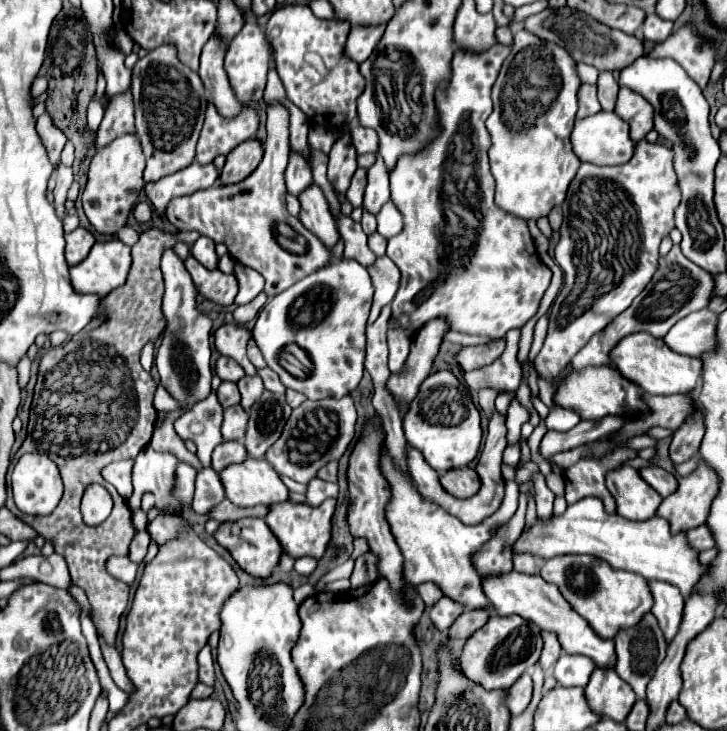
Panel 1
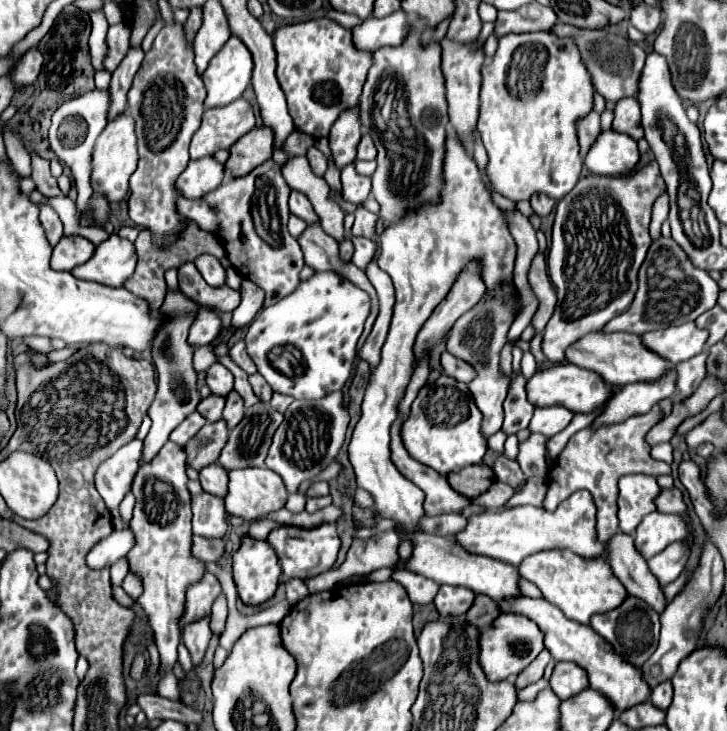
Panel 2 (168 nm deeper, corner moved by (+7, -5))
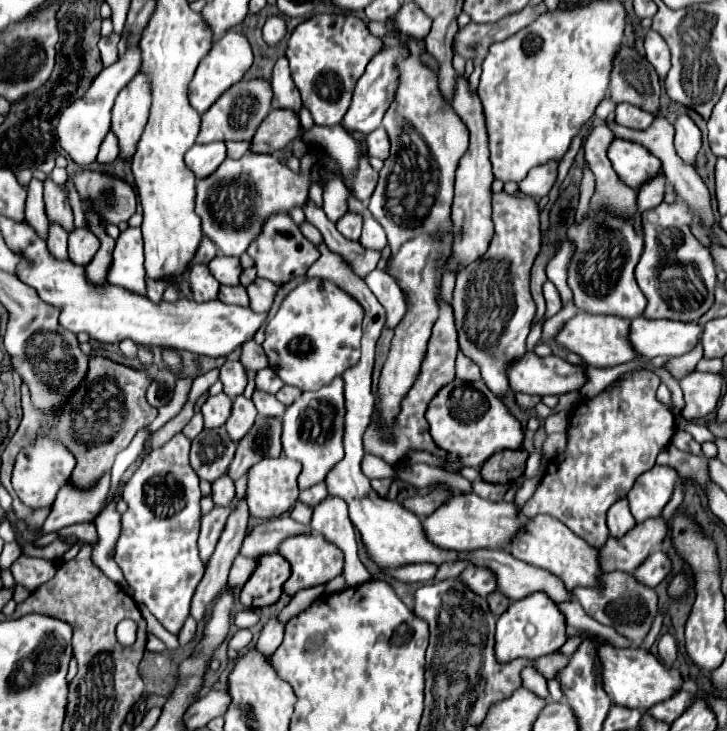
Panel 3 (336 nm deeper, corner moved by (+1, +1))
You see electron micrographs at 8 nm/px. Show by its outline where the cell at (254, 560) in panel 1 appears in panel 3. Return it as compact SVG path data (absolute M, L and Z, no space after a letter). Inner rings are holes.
M259 556L255 574L251 574L251 578L241 590L241 604L245 608L261 608L275 604L283 592L283 584L287 578L289 562L283 556Z

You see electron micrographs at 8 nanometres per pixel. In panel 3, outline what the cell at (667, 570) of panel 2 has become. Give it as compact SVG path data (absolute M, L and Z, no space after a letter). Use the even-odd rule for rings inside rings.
M657 550L653 552L635 572L635 578L645 584L645 586L651 586L655 588L657 584L661 584L669 574L673 572L673 562L669 558L667 552L663 550Z

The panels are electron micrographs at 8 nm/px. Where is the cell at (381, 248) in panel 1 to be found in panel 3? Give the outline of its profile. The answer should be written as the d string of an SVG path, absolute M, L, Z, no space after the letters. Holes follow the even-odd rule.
M379 268L373 270L371 274L367 274L365 282L371 288L371 292L377 296L377 300L385 306L387 328L395 328L407 310L401 288L385 270L379 270Z

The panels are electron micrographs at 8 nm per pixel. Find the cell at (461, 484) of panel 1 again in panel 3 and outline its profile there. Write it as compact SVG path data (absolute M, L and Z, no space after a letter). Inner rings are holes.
M501 450L481 466L481 478L491 484L511 484L525 470L525 450Z

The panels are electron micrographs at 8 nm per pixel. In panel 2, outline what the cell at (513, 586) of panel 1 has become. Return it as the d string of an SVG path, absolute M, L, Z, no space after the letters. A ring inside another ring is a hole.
M527 596L509 598L509 600L501 602L501 610L517 612L517 614L523 614L523 616L535 620L537 626L545 632L545 646L551 652L551 656L555 660L569 660L569 662L575 662L581 668L585 668L589 674L591 688L597 690L599 694L603 694L617 712L623 712L631 706L647 702L651 690L649 690L649 684L643 680L641 668L623 660L613 650L613 646L609 642L605 642L601 636L597 636L597 632L593 632L587 624L579 624L579 622L565 618L565 614L561 610L553 608L553 604L549 604L543 598L541 600L533 600Z

